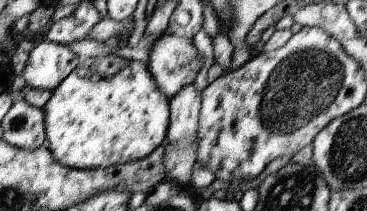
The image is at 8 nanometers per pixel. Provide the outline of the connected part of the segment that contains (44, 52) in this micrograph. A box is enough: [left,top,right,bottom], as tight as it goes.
[22,40,82,91]

